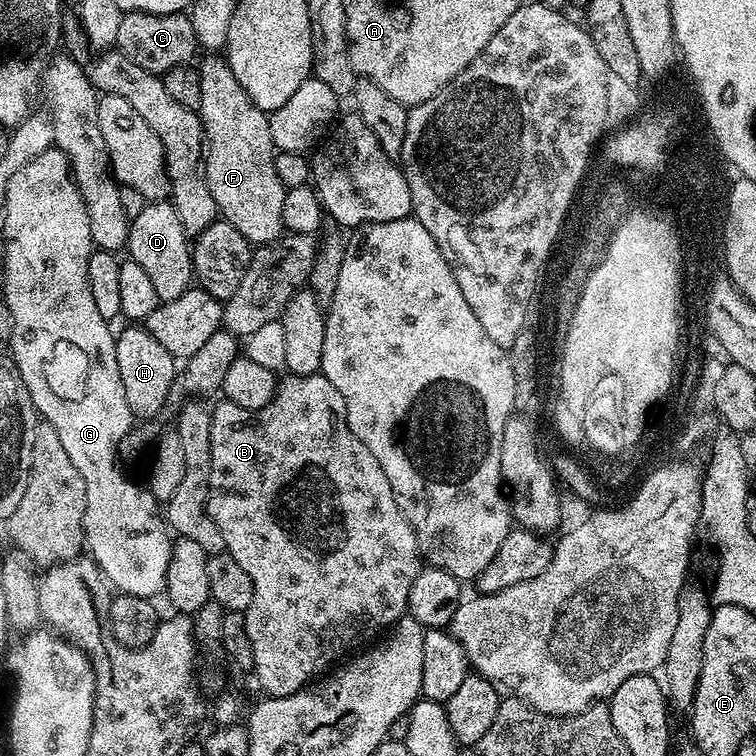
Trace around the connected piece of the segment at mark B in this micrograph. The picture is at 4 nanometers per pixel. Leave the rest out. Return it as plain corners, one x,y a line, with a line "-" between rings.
288,374
285,377
285,380
283,377
277,383
276,393
271,402
258,410
246,410
242,406
234,406
234,402
225,399
221,399
220,404
213,403
210,408
212,469
208,491
208,513
210,518
214,518
214,526
218,526
218,531
222,534
224,551
231,554
234,562
238,562
238,566
242,566
246,574
250,574
250,582
254,586
254,598
248,611
244,613
244,621
252,651
250,672
251,675
256,675
256,684
264,691
261,693
265,697
294,694
309,682
315,681
325,670
331,669
341,658
367,645
369,643
367,640
371,636
379,637
385,630
391,629
397,620
401,620
406,615
410,586
414,584
414,578
418,578
422,567
418,538
404,515
398,510
398,502
394,502
394,490
390,490
390,482
387,481
386,474
382,474
382,466
378,466
374,454
370,454
370,450
366,450
366,446
358,442
354,430
350,430
346,422
346,402
342,402
342,394
338,394
338,390
330,386
330,382
323,374
314,376

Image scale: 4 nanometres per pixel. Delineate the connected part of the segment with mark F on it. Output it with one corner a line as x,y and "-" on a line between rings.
208,54
198,64
202,102
200,121
204,127
204,177
214,197
217,213
230,221
253,246
271,244
285,231
282,218
284,184
278,178
276,153
269,113
263,112
242,90
227,59

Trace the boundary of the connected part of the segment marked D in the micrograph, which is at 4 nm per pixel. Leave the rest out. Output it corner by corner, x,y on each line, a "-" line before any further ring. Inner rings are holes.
154,200
145,203
144,208
128,225
127,259
138,262
142,270
152,280
160,301
178,298
188,288
193,287
192,250
188,231
178,218
178,210
168,200

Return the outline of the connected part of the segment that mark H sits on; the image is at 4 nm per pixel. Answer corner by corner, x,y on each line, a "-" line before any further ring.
124,326
116,336
118,374
122,374
122,386
126,389
126,402
133,417
154,416
168,400
168,394
178,378
178,361
175,356
143,326

